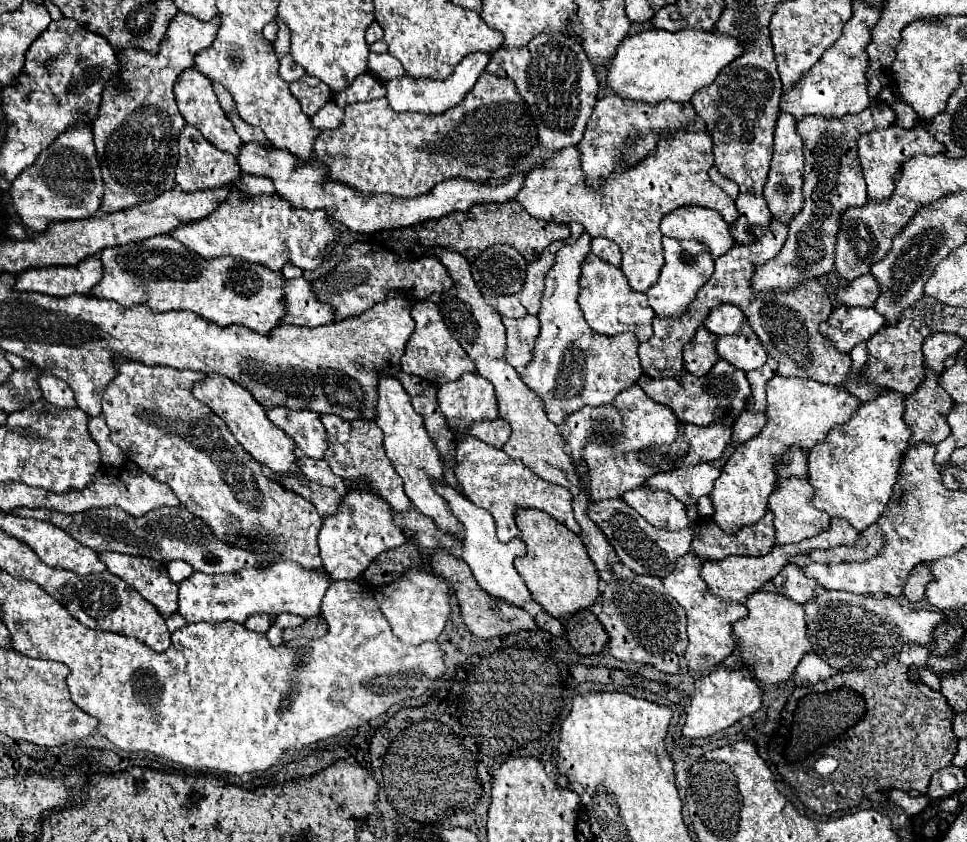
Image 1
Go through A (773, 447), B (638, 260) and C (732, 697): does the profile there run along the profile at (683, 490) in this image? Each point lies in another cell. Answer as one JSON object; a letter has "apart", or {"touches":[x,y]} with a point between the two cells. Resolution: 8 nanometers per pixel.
{"A":{"touches":[714,482]},"B":"apart","C":"apart"}

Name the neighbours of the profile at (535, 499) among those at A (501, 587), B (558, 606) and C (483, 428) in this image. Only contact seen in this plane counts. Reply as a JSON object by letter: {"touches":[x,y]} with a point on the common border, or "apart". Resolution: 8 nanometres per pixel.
{"A":{"touches":[490,514]},"B":{"touches":[544,512]},"C":{"touches":[484,441]}}

